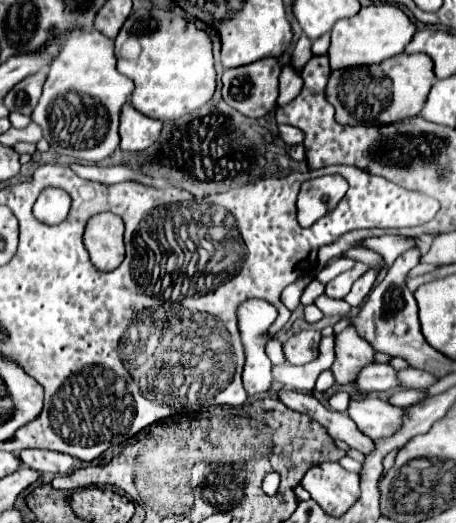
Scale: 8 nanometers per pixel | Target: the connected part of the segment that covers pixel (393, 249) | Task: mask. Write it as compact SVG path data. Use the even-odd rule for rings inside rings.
M381 236L381 238L365 238L363 240L363 248L379 252L385 258L387 266L391 266L395 262L395 258L403 250L409 250L413 244L415 244L415 240L405 238L405 236Z

